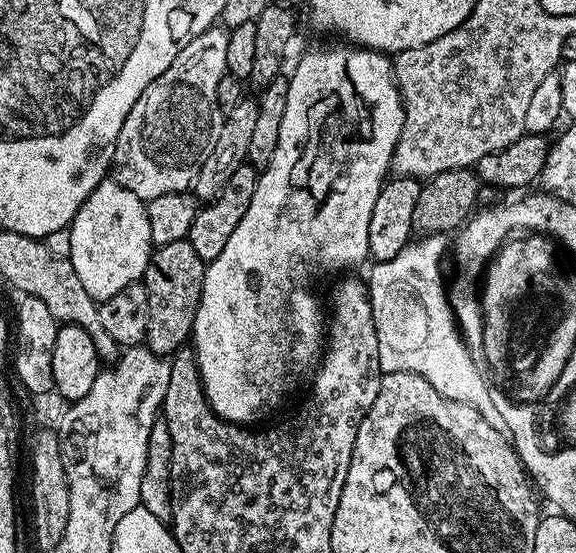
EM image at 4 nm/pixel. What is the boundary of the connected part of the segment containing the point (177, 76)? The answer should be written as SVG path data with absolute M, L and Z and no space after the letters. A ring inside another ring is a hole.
M219 25L210 27L205 33L194 35L184 47L179 48L177 57L173 57L173 65L169 65L161 77L153 80L145 93L137 97L133 109L129 109L129 117L125 117L125 125L121 125L121 133L117 137L109 173L115 183L136 193L143 202L148 203L161 195L186 192L194 184L196 173L205 163L205 158L212 153L224 118L218 108L217 87L221 77L228 74L226 50L229 41L228 32Z

